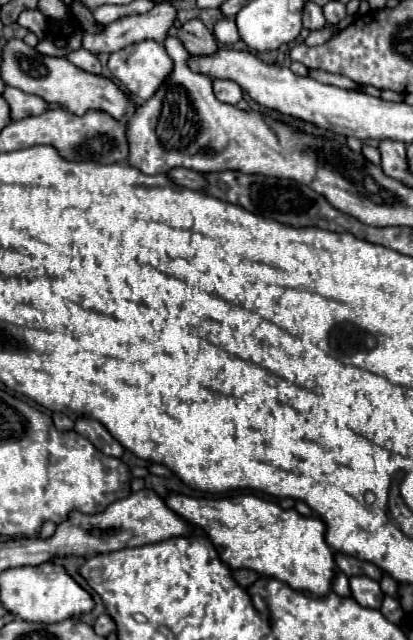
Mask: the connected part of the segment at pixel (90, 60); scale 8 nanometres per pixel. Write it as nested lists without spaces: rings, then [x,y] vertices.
[[[77,49],[77,51],[73,51],[73,53],[69,55],[69,61],[71,61],[73,65],[77,65],[79,69],[83,69],[83,71],[89,71],[89,73],[95,73],[95,75],[101,73],[101,61],[99,61],[99,57],[93,55],[93,53],[87,51],[87,49]]]

